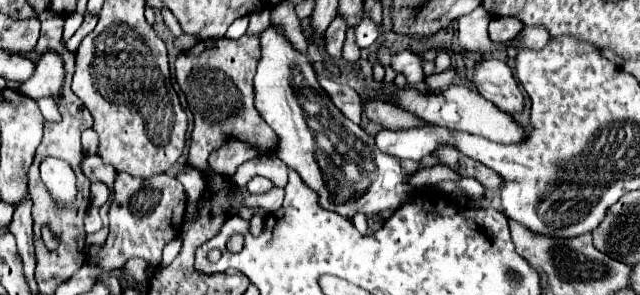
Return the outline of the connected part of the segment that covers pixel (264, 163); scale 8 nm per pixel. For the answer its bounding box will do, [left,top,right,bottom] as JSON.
[231,154,288,188]

